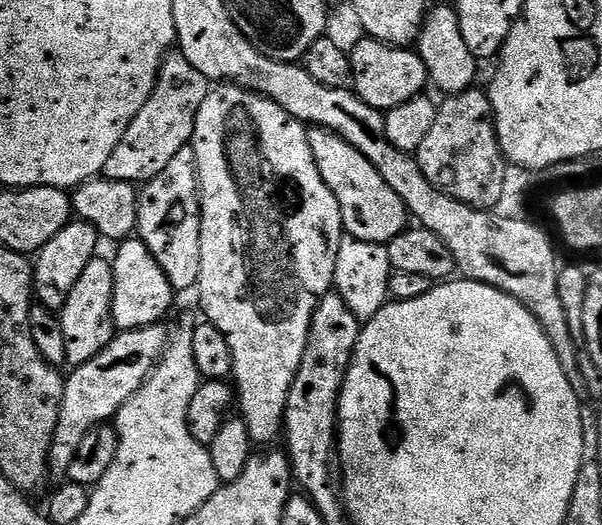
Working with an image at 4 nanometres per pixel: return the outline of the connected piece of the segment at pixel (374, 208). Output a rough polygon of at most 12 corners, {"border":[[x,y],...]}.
{"border":[[309,128],[347,236],[387,246],[410,214],[370,159]]}

